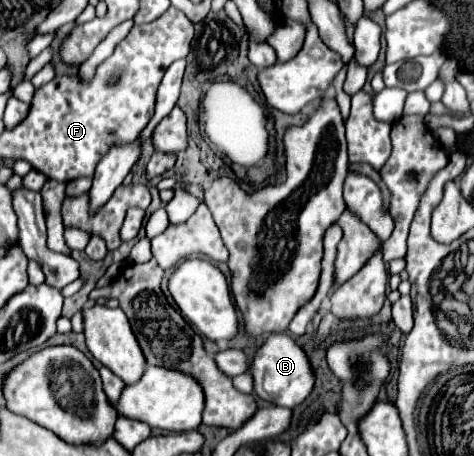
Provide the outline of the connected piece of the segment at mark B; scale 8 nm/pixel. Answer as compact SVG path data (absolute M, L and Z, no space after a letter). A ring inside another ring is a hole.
M271 334L269 338L265 338L261 348L253 356L251 372L255 378L257 396L277 406L295 408L303 404L315 388L315 372L309 356L287 334Z

